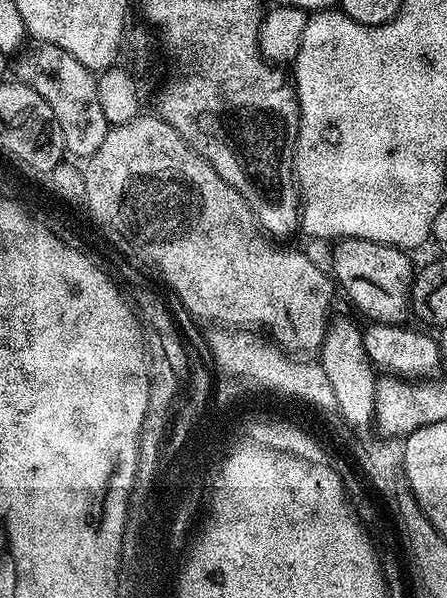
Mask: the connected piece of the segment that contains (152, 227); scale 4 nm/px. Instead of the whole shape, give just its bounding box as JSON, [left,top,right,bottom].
[84,115,335,355]

